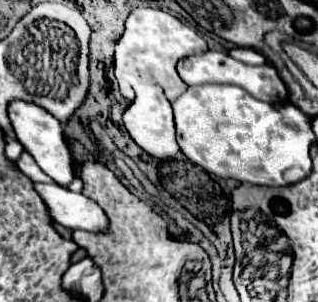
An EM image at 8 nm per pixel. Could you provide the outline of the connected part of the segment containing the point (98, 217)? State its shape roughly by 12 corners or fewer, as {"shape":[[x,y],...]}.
{"shape":[[33,184],[55,222],[105,232],[103,208],[57,184]]}

